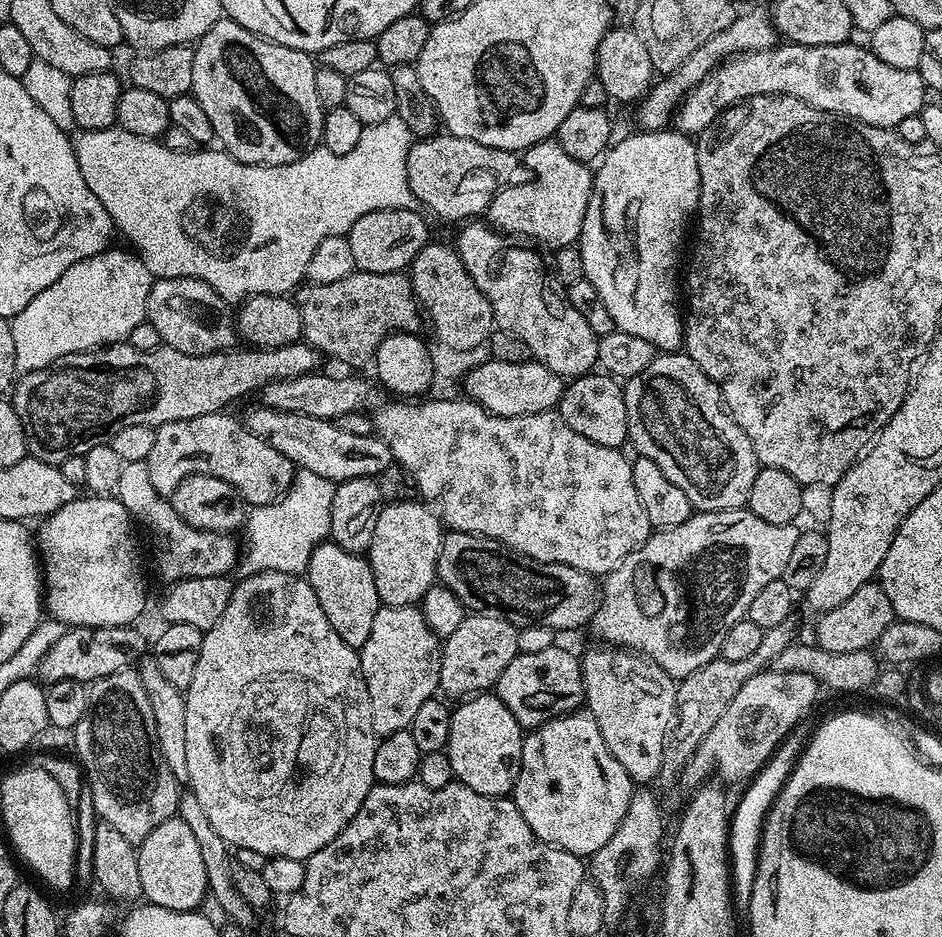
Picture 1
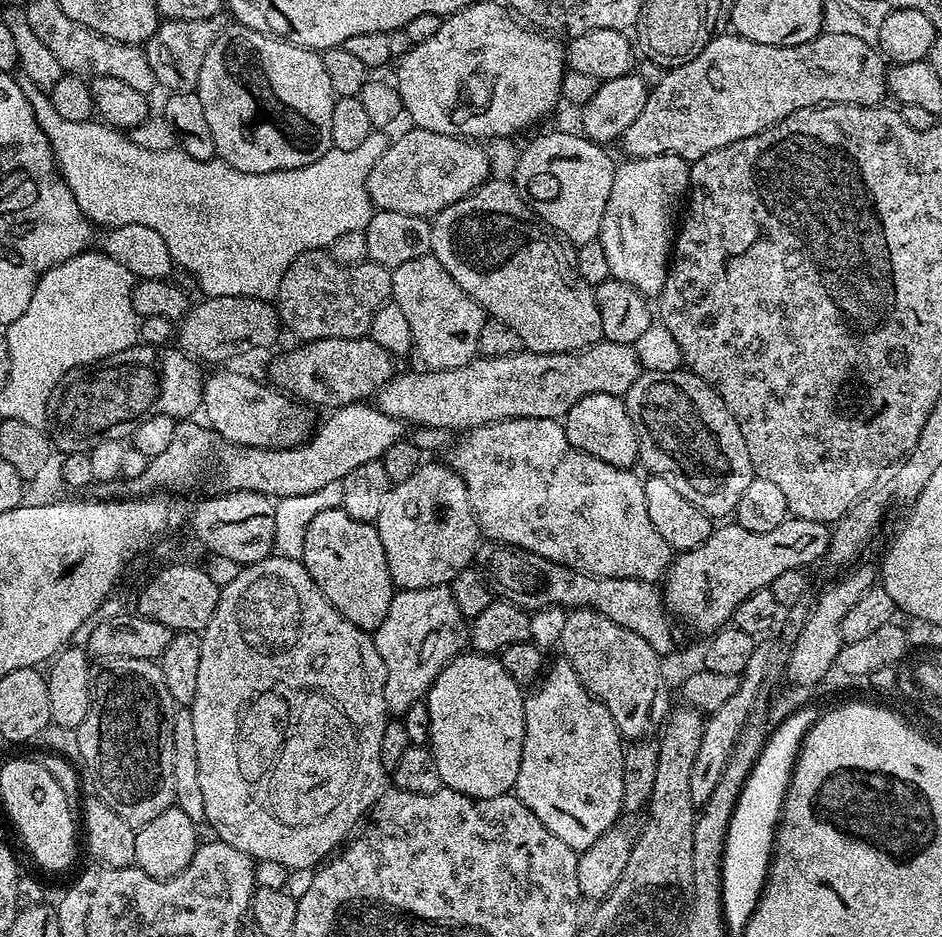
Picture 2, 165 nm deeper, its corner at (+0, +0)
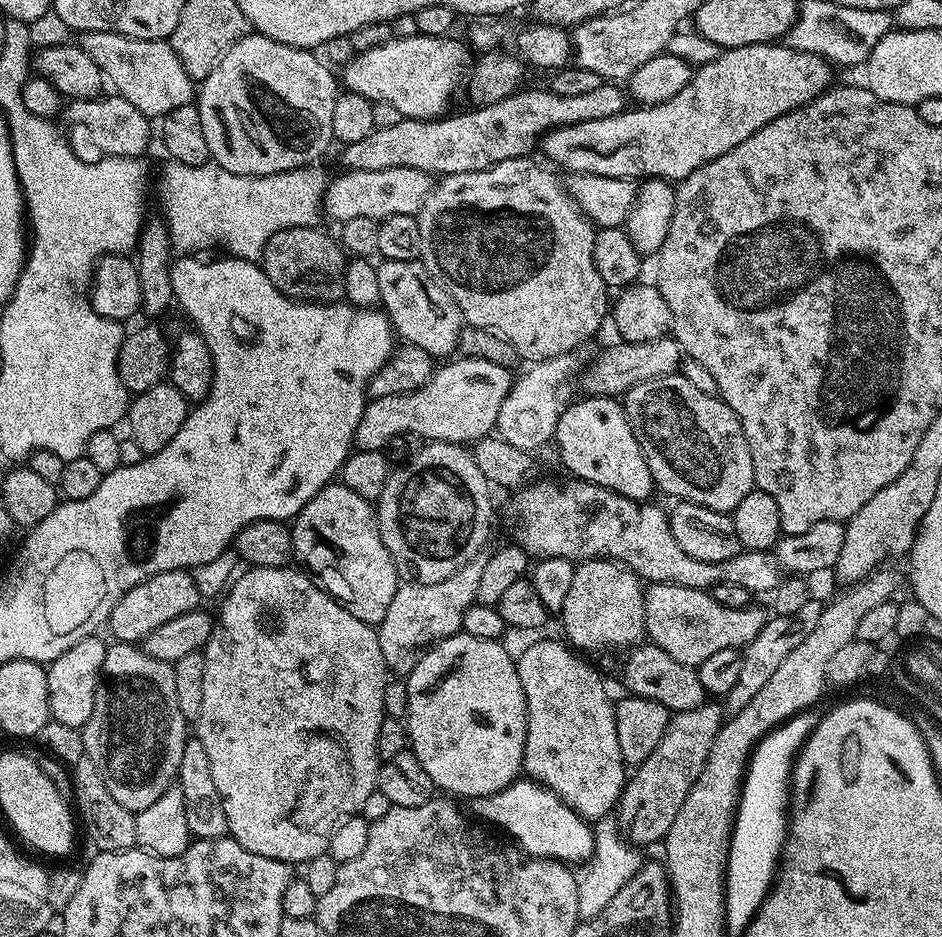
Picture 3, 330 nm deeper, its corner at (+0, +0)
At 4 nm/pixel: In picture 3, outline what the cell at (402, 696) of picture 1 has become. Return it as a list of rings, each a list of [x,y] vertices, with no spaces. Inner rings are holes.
[[[477,558],[466,562],[450,578],[433,584],[404,582],[397,587],[394,599],[386,610],[386,618],[378,626],[376,637],[382,646],[384,666],[397,677],[407,677],[420,657],[432,645],[456,635],[464,627],[464,615],[468,607],[476,603],[478,581],[482,578],[485,561]]]

